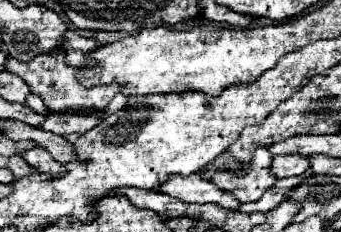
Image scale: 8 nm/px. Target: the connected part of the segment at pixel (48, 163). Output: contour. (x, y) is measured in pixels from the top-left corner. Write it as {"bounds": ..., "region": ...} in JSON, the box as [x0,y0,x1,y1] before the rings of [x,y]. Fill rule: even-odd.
{"bounds":[22,147,66,177],"region":[[[34,147],[34,149],[30,149],[30,151],[24,151],[22,157],[24,157],[24,161],[26,161],[30,167],[34,167],[34,169],[40,171],[40,173],[50,173],[52,177],[60,177],[62,173],[66,173],[66,167],[64,167],[62,163],[54,161],[54,159],[50,157],[50,153],[48,153],[46,149],[42,149],[42,147]]]}

